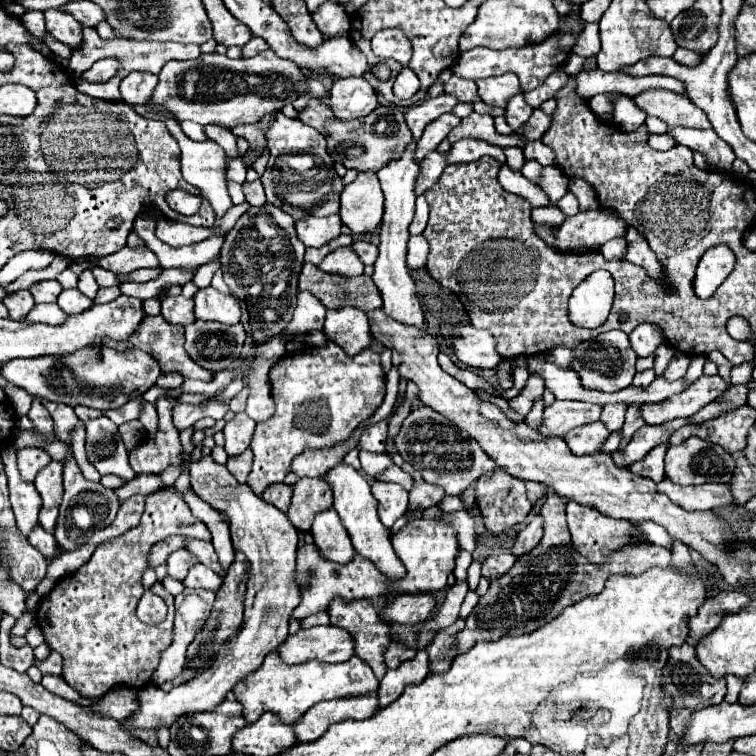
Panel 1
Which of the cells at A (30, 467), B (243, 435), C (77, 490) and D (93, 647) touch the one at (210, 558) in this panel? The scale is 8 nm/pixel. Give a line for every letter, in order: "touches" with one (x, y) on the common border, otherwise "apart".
A: apart
B: apart
C: apart
D: touches (198, 538)

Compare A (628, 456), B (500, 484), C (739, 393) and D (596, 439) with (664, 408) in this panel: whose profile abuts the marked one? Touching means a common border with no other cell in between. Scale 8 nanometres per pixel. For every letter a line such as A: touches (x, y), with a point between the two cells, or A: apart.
A: touches (666, 421)
B: apart
C: touches (702, 408)
D: apart

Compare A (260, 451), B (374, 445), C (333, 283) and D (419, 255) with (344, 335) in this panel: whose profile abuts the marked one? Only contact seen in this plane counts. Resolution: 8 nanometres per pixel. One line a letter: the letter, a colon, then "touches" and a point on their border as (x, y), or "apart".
A: touches (344, 350)
B: apart
C: touches (349, 306)
D: apart

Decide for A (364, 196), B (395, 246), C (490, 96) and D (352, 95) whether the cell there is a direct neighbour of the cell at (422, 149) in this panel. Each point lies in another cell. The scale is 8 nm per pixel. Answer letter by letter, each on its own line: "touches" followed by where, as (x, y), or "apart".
A: apart
B: touches (414, 153)
C: apart
D: apart

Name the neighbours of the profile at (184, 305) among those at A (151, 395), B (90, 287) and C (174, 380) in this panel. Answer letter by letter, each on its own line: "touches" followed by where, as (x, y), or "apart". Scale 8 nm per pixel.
A: apart
B: apart
C: apart

